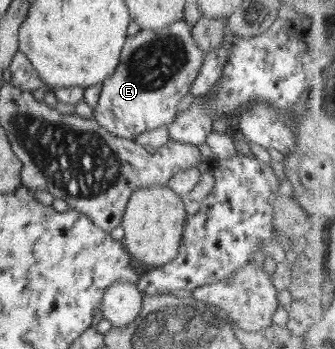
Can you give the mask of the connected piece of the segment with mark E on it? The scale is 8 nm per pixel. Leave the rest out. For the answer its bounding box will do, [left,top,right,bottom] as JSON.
[93,19,204,139]

